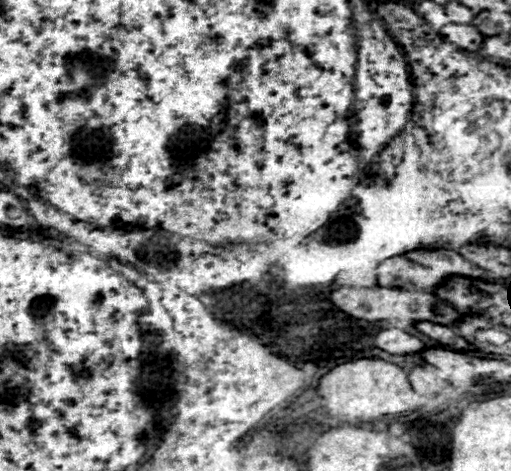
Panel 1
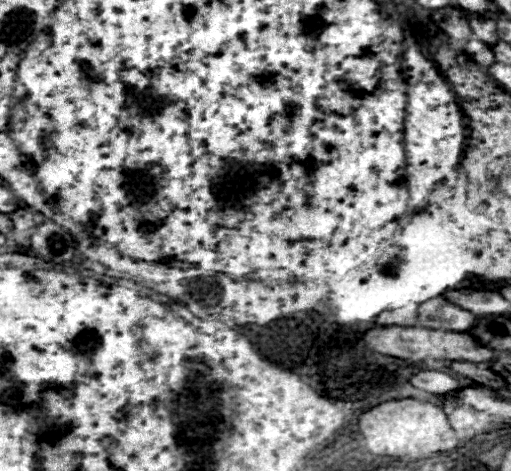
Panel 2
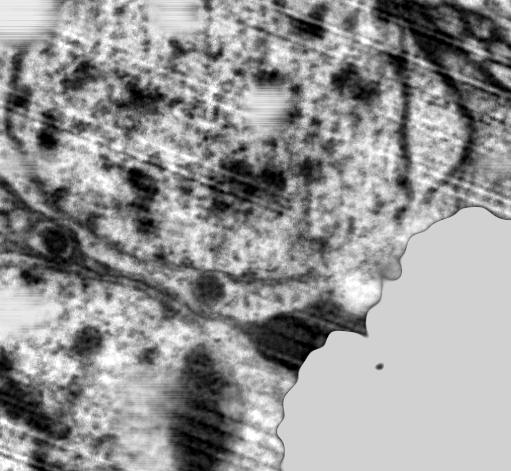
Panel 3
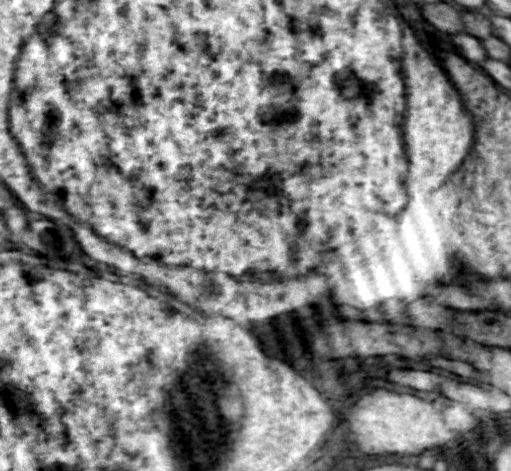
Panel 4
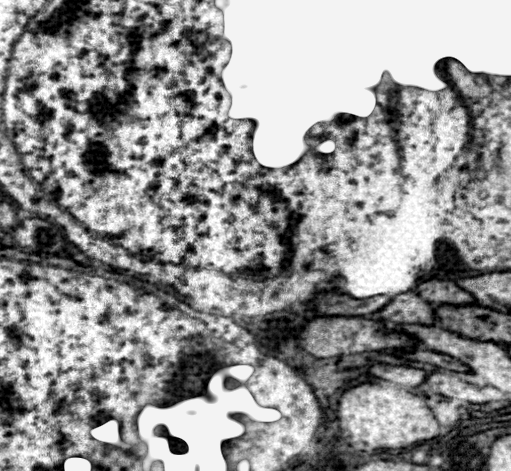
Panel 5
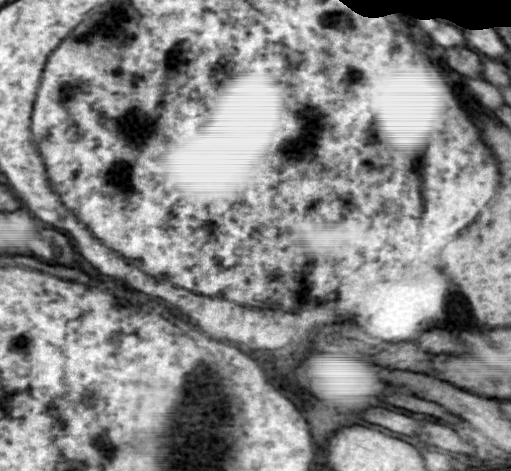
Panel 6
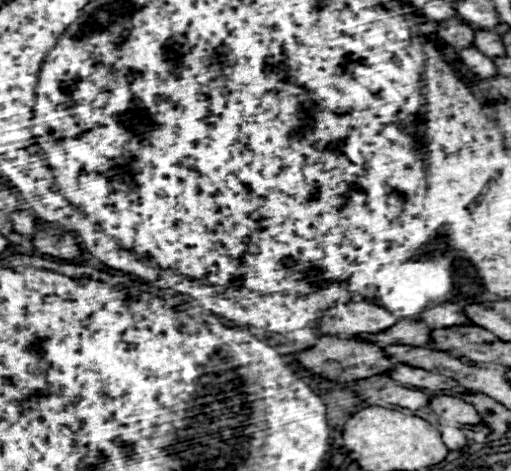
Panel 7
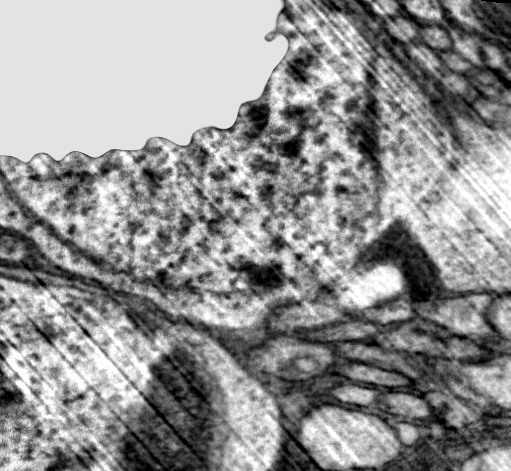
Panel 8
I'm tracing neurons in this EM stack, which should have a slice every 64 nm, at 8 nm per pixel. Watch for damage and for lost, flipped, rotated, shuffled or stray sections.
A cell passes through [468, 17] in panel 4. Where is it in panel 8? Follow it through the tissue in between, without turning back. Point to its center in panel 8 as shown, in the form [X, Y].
[436, 37]

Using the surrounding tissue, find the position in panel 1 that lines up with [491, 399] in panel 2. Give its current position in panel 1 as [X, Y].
[446, 356]

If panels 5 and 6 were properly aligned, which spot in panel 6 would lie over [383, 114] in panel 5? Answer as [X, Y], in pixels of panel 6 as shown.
[410, 162]

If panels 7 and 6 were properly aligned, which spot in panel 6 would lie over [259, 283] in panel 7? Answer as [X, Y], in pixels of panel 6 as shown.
[248, 296]

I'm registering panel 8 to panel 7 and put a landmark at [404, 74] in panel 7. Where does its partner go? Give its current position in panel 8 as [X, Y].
[354, 72]

